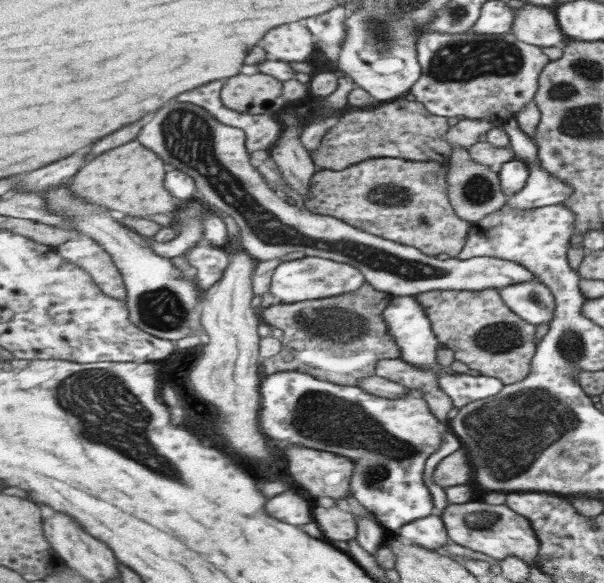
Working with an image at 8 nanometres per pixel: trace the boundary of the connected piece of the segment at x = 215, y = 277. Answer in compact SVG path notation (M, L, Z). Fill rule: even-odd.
M203 242L187 254L189 262L197 269L196 282L200 288L208 290L224 277L230 265L229 251L223 247Z

